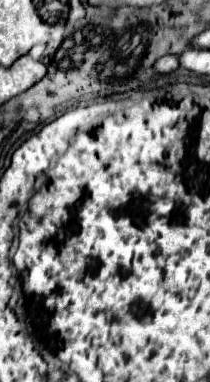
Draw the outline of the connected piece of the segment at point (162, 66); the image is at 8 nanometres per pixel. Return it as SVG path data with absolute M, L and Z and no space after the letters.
M164 56L160 62L156 62L154 64L154 72L156 74L170 74L170 72L174 72L178 68L178 62L176 62L176 56Z

